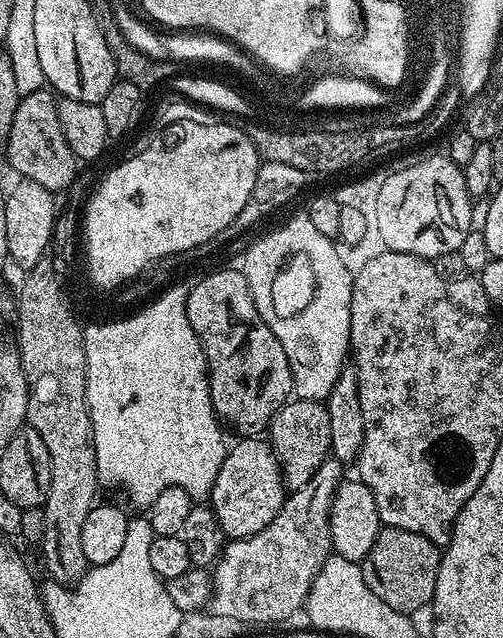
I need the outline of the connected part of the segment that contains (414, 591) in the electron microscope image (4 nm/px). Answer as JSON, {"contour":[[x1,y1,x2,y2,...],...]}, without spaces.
{"contour":[[383,527,368,557,368,576,375,594,384,598,388,606,415,614,421,608,429,609,433,605,441,562,439,545,432,543,428,537,412,530]]}

